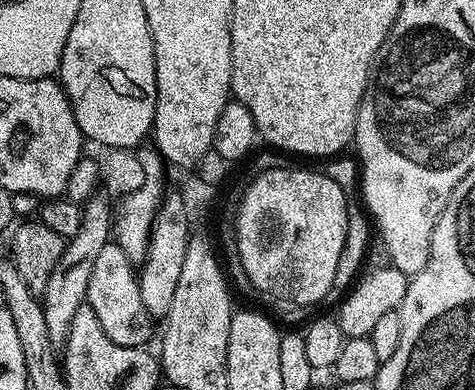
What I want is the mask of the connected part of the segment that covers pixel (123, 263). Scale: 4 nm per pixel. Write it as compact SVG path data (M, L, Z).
M115 241L102 245L102 250L94 261L94 269L90 272L86 306L94 309L106 337L110 337L114 345L143 347L149 342L147 339L152 335L154 319L149 315L146 305L142 303L137 268Z

